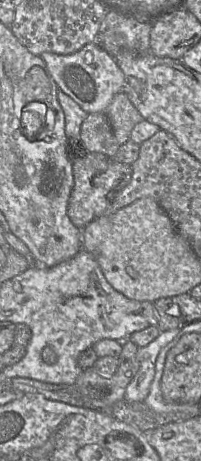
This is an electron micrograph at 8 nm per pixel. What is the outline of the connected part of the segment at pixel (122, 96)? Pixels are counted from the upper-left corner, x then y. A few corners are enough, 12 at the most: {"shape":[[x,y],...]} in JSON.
{"shape":[[125,92],[105,113],[120,145],[144,120]]}

